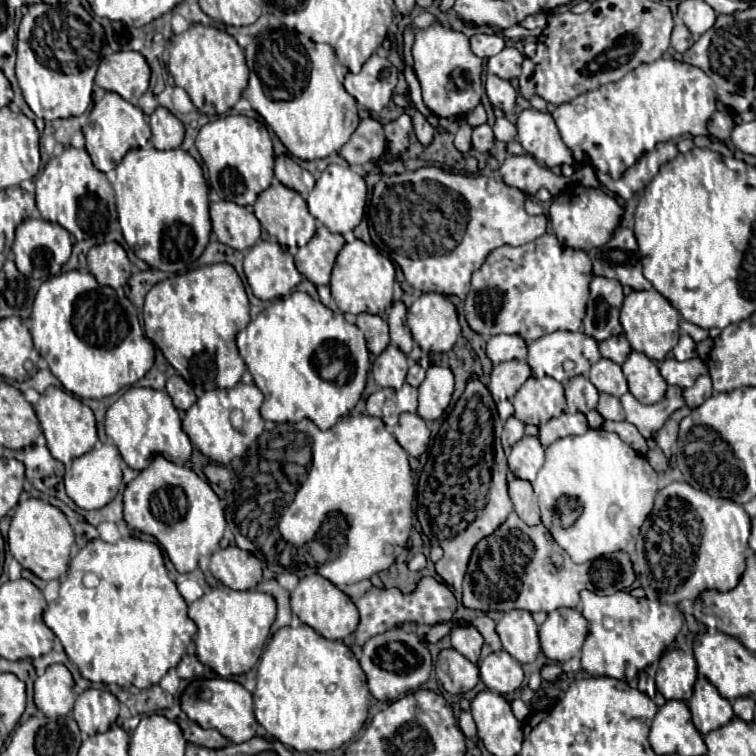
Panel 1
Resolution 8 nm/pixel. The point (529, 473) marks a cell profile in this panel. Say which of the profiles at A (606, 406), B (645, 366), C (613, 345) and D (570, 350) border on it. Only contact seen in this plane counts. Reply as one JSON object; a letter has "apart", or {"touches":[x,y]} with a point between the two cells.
{"A":"apart","B":"apart","C":"apart","D":"apart"}

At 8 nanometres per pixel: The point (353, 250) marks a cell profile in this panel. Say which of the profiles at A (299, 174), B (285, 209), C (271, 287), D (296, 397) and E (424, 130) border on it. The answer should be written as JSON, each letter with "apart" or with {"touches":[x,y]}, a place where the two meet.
{"A":"apart","B":"apart","C":"apart","D":{"touches":[342,312]},"E":"apart"}

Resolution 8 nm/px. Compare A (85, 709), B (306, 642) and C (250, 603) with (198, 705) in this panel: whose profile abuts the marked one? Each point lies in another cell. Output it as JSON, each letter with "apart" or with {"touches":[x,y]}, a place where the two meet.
{"A":"apart","B":{"touches":[253,708]},"C":{"touches":[224,677]}}

